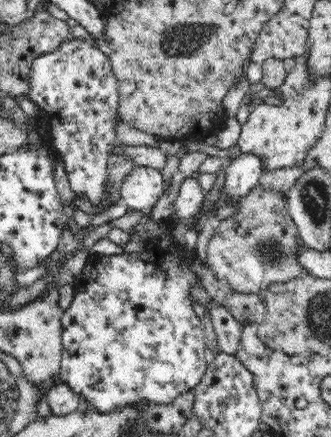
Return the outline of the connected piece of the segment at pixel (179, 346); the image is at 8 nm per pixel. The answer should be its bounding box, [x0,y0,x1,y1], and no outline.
[58,154,263,413]

